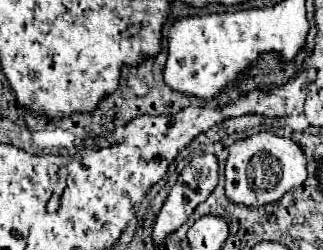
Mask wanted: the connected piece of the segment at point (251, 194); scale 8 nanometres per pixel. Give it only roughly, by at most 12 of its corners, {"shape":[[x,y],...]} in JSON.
{"shape":[[260,132],[230,146],[224,192],[260,208],[306,180],[290,138]]}

